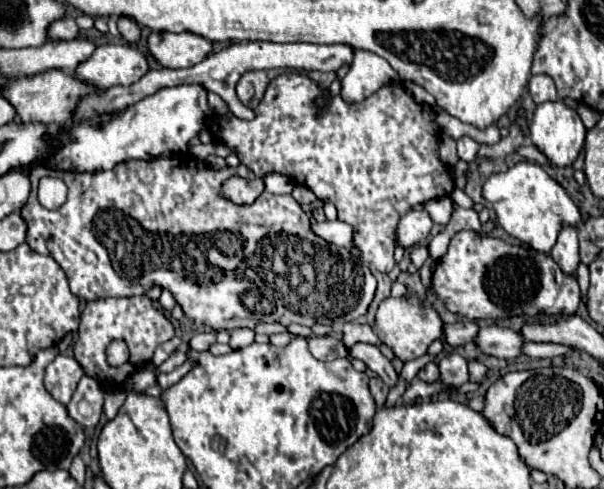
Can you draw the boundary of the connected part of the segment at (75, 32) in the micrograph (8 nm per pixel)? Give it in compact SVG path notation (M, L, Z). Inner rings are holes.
M63 17L63 19L57 19L57 21L53 21L53 23L49 25L47 37L49 37L49 39L61 39L61 41L77 39L77 37L79 37L79 27L77 27L75 19Z

